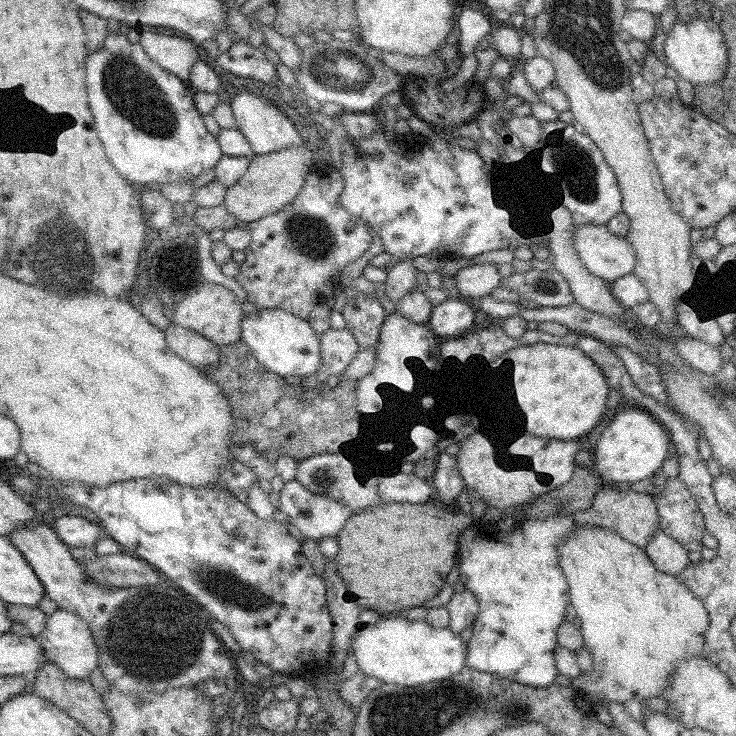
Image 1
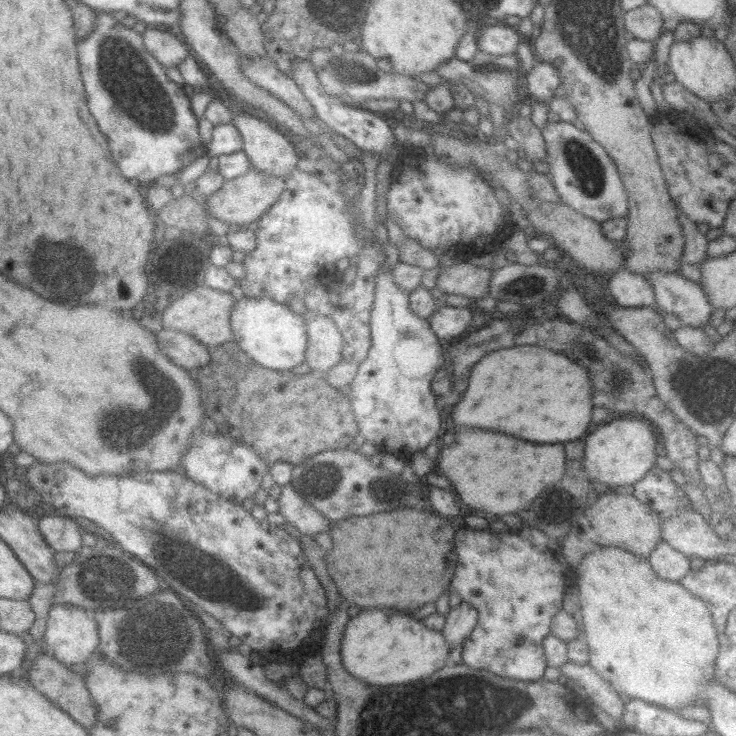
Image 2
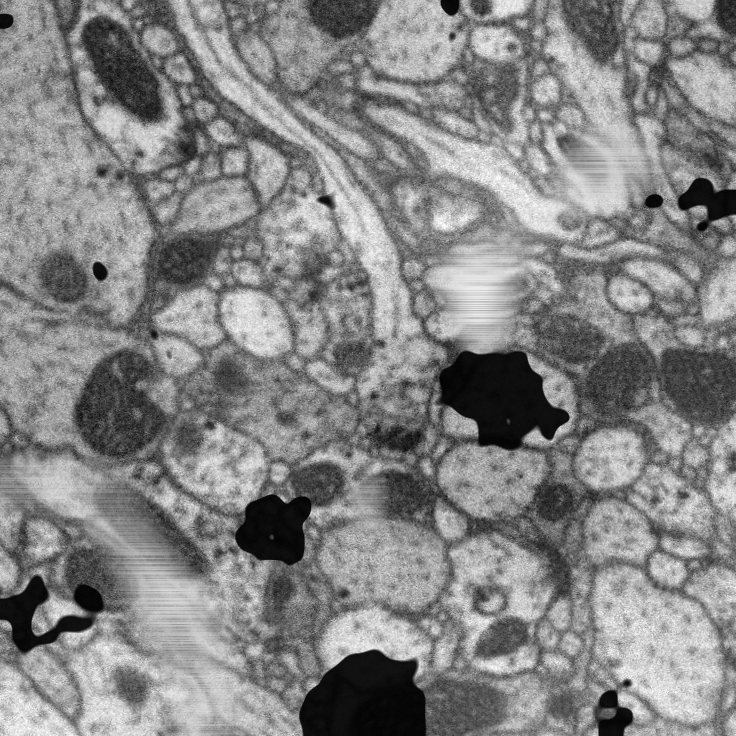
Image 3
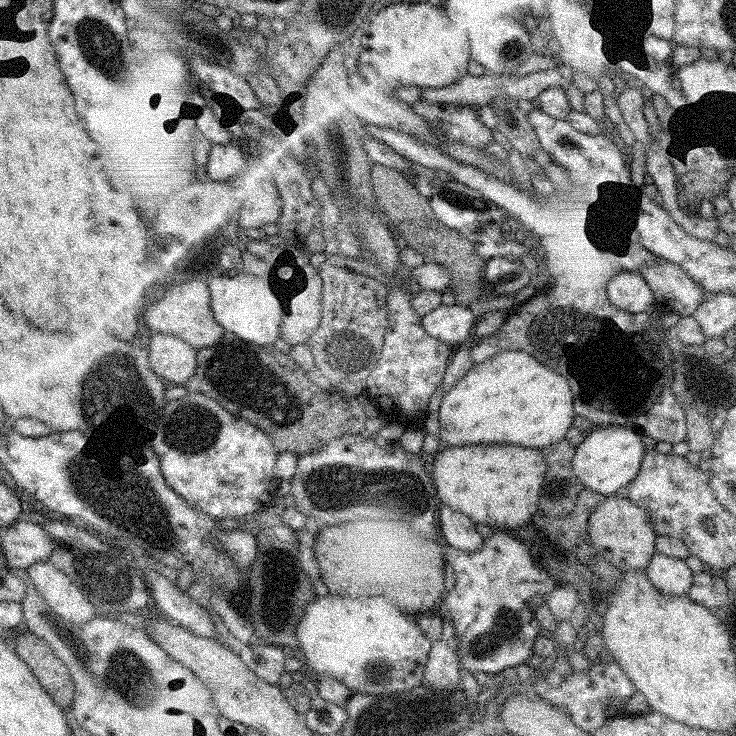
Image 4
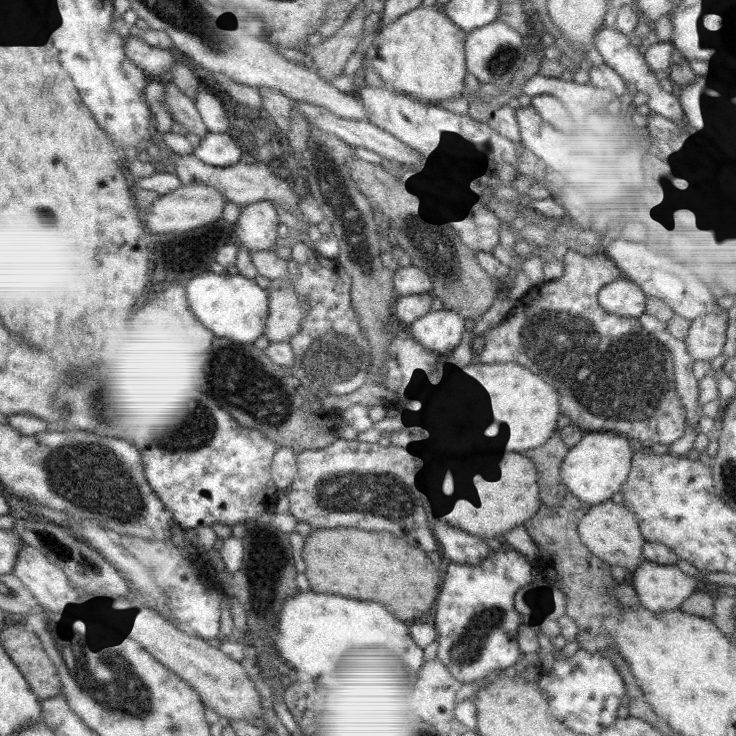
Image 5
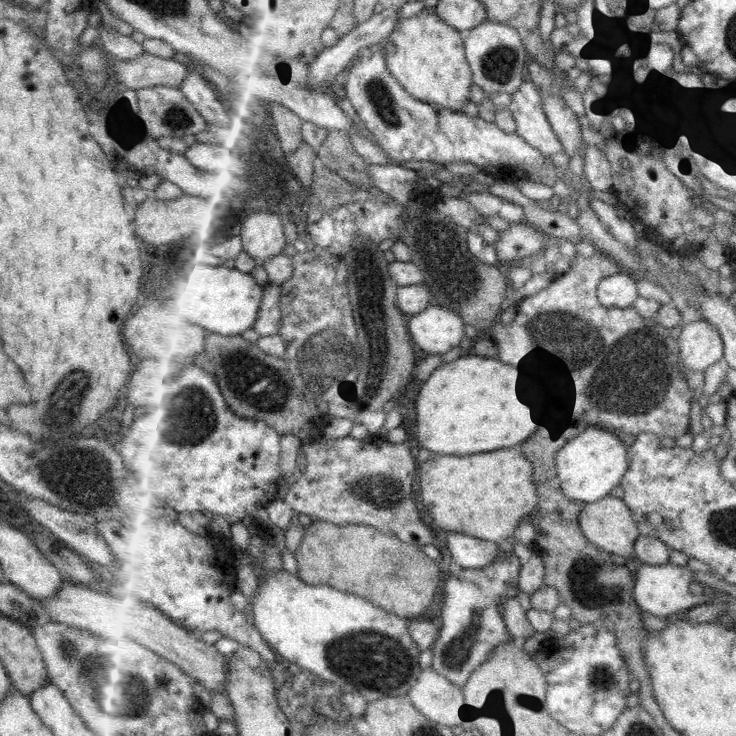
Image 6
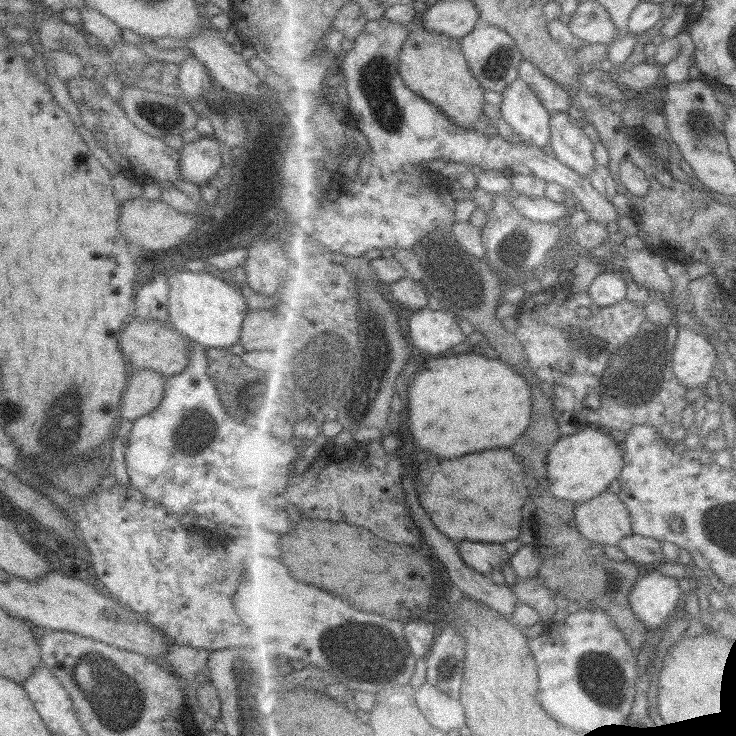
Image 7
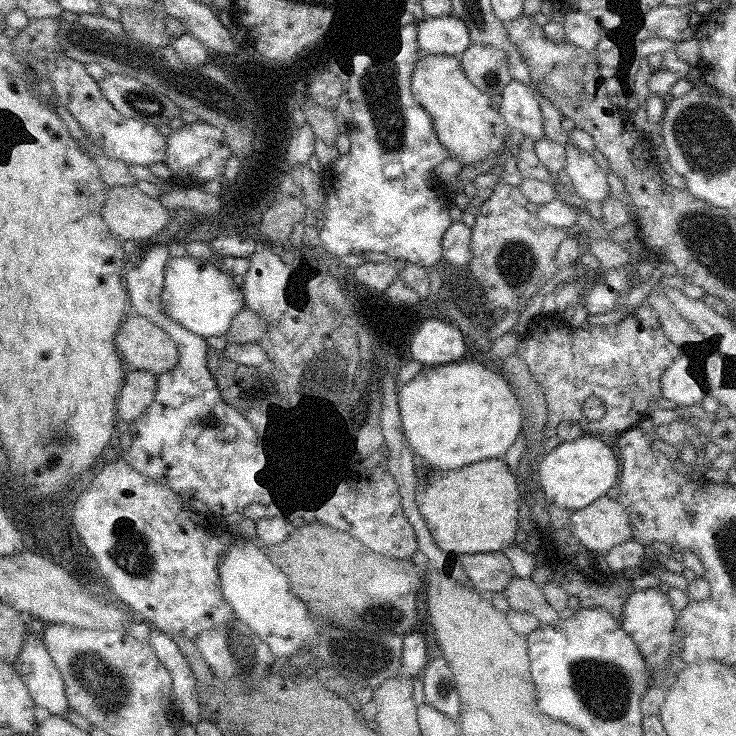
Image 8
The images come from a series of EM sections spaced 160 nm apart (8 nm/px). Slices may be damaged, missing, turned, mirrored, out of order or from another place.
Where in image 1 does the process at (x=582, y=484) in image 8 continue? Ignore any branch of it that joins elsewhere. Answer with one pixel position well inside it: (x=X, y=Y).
(x=632, y=449)

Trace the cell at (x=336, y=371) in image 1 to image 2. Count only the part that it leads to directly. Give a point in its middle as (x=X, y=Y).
(x=324, y=351)

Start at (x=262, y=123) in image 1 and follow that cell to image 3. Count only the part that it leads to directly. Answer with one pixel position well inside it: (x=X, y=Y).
(x=267, y=169)

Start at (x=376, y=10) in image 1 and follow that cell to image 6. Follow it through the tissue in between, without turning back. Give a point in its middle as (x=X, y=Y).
(x=426, y=57)

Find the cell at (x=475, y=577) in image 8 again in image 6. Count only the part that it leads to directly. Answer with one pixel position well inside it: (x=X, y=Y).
(x=471, y=553)

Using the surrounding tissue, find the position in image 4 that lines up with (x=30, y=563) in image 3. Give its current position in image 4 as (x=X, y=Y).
(x=35, y=560)

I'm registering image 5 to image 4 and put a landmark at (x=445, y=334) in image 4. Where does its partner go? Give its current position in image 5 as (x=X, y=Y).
(x=440, y=337)

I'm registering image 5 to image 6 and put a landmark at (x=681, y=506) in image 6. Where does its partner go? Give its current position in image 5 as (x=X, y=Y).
(x=680, y=512)

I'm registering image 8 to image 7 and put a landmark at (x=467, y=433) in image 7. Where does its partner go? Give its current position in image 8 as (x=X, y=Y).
(x=467, y=441)

